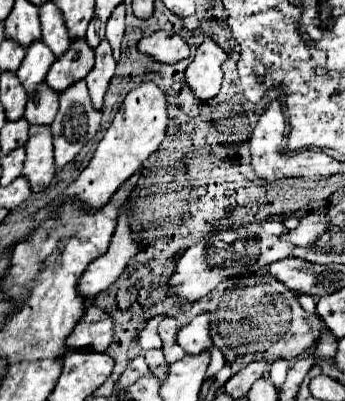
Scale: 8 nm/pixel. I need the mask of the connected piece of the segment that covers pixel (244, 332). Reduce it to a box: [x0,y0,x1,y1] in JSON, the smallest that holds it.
[177,279,321,377]

